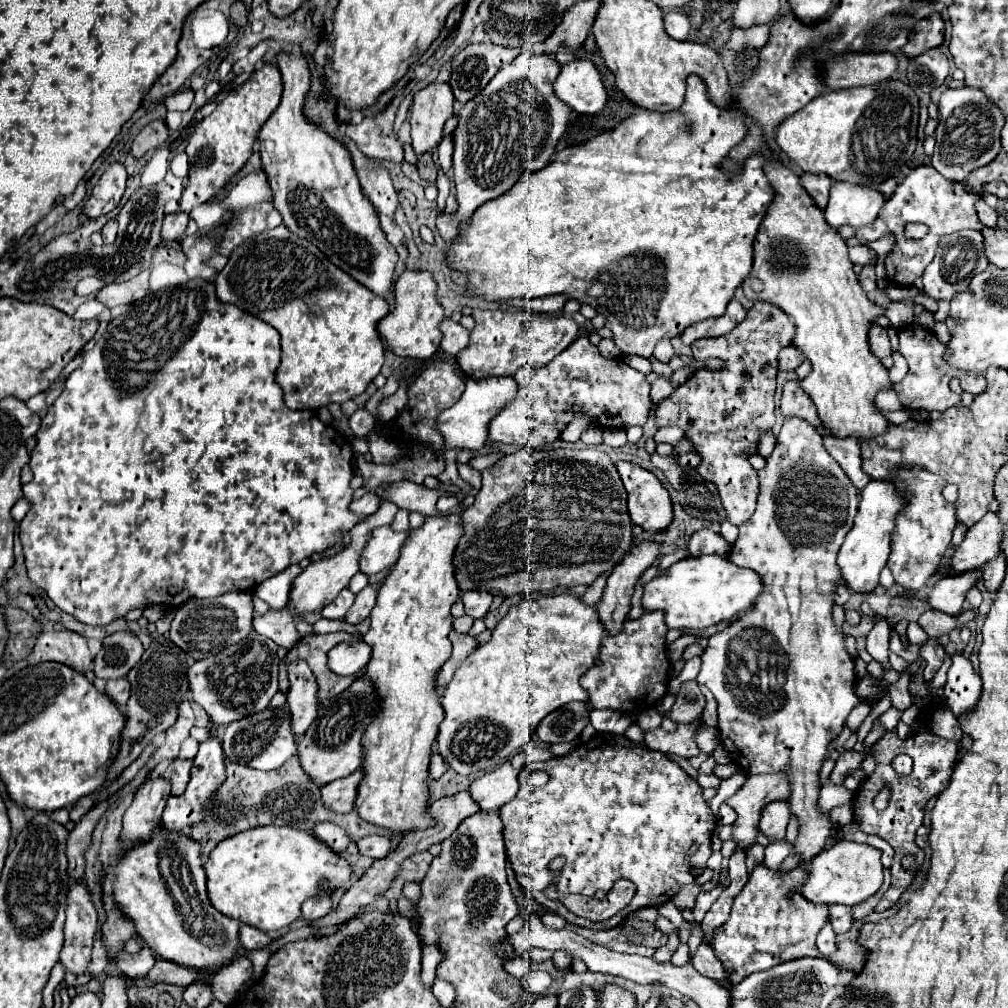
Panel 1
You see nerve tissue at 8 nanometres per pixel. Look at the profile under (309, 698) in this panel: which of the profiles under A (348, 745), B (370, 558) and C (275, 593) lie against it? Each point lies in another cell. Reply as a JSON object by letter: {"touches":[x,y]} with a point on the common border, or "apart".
{"A":{"touches":[311,722]},"B":"apart","C":"apart"}

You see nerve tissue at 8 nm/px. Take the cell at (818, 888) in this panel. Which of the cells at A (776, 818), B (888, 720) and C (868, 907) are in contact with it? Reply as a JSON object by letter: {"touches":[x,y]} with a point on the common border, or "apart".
{"A":"apart","B":"apart","C":{"touches":[875,892]}}

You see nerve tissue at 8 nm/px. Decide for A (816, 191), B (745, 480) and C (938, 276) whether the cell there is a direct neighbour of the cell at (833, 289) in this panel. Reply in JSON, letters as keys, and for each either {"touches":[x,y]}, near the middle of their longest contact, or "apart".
{"A":{"touches":[808,193]},"B":{"touches":[784,312]},"C":"apart"}

